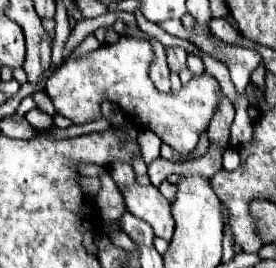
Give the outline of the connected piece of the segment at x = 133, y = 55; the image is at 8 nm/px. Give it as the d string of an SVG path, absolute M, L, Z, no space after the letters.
M121 37L116 43L101 45L98 50L82 58L67 59L46 81L45 92L51 97L59 115L71 119L75 125L97 121L101 119L101 101L109 99L111 103L119 103L119 107L133 120L139 120L139 122L134 122L136 126L153 131L163 143L171 145L179 155L185 155L197 147L199 135L201 131L207 129L219 103L219 83L211 75L203 73L199 77L193 77L177 93L171 93L171 91L161 93L155 89L155 85L149 79L149 65L153 61L153 49L147 39L133 39L133 37Z

